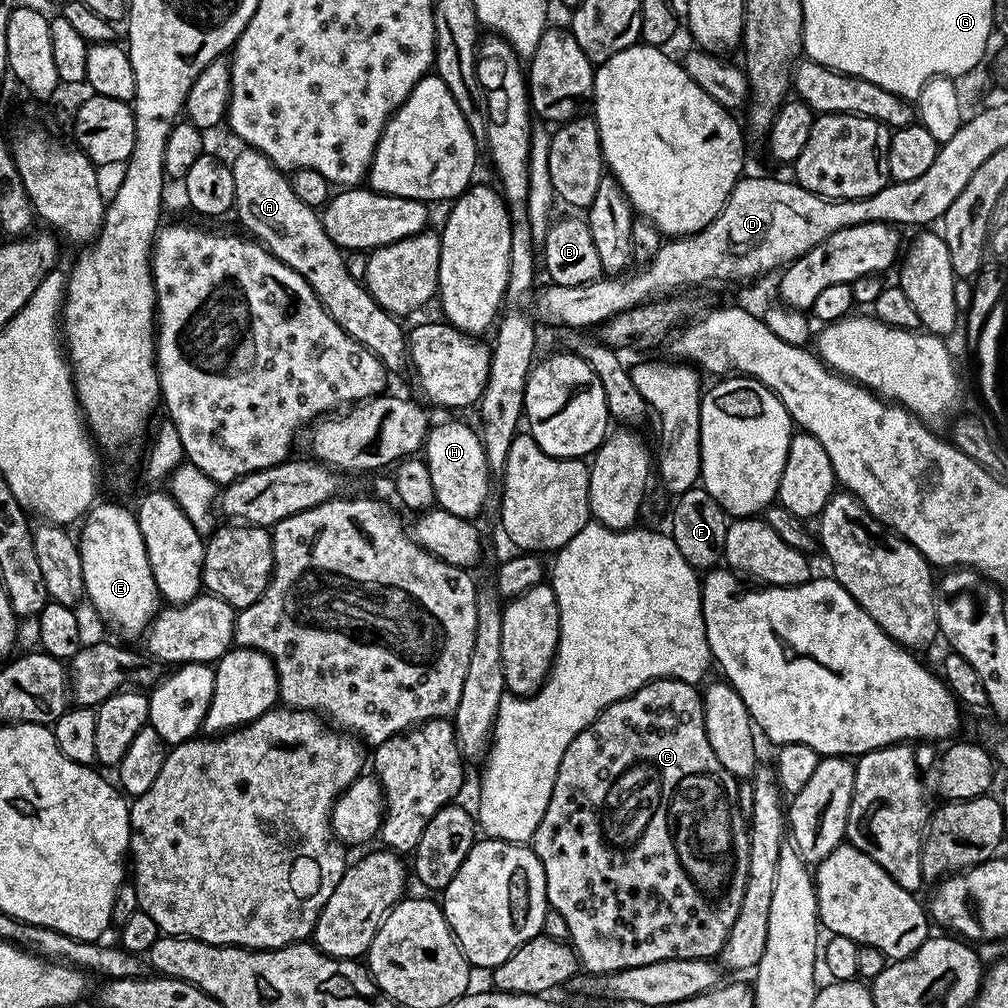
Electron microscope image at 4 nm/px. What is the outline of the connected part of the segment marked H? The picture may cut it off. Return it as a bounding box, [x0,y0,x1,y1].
[422,420,490,518]

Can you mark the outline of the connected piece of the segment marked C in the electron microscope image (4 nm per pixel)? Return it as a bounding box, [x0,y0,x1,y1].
[530,680,748,976]

